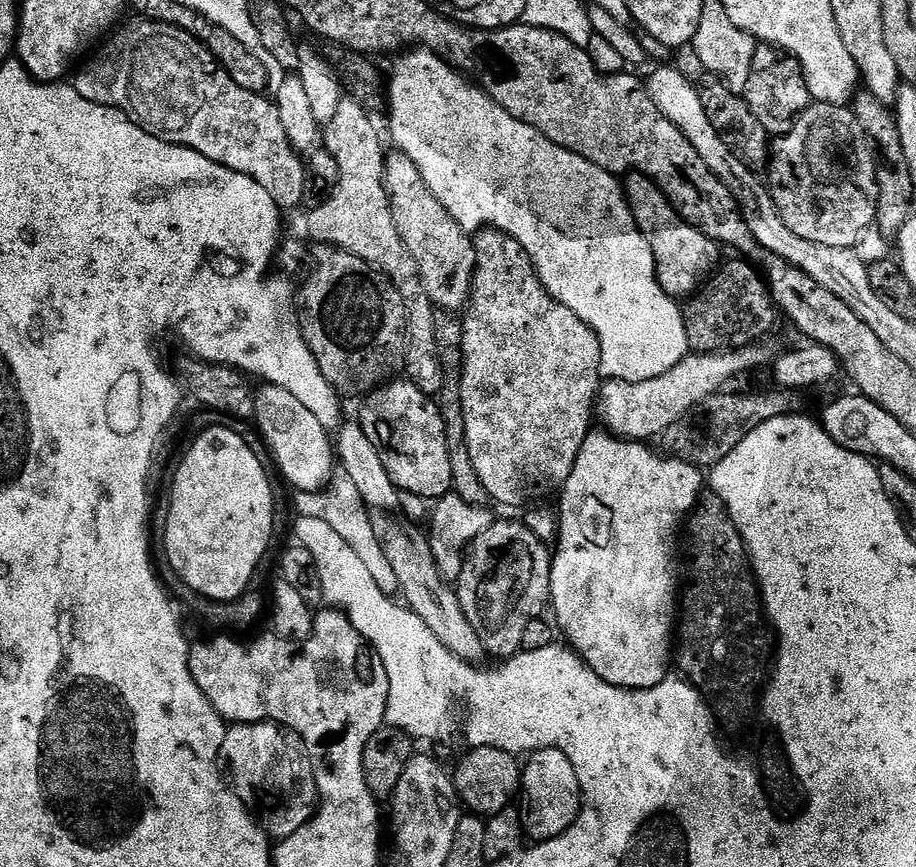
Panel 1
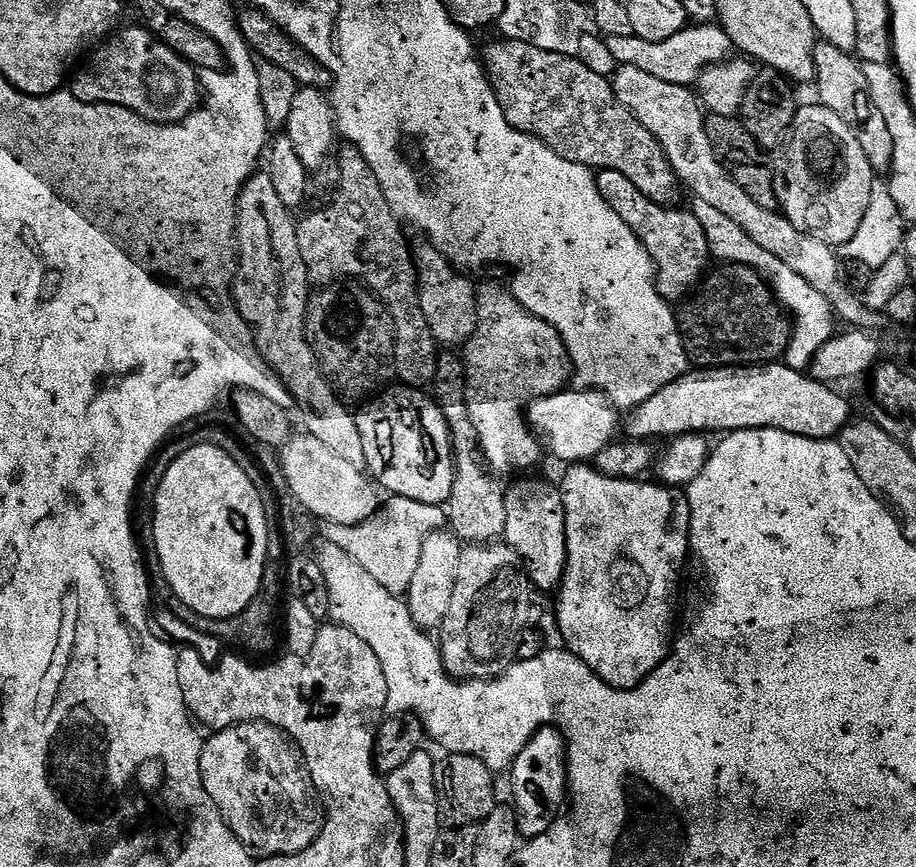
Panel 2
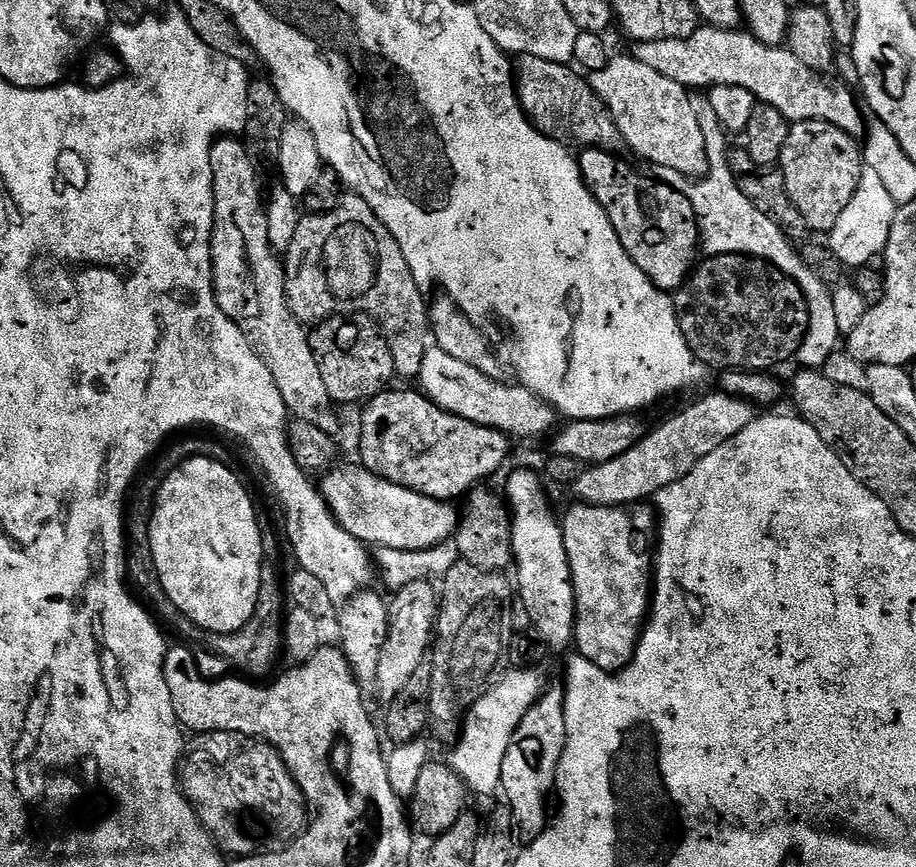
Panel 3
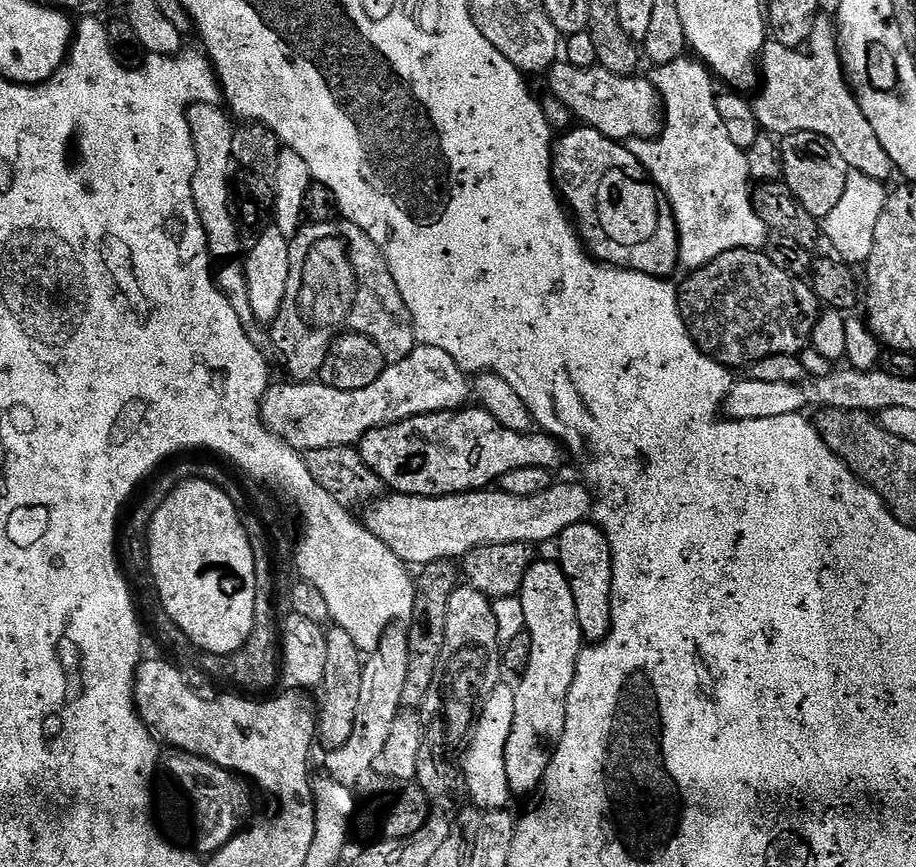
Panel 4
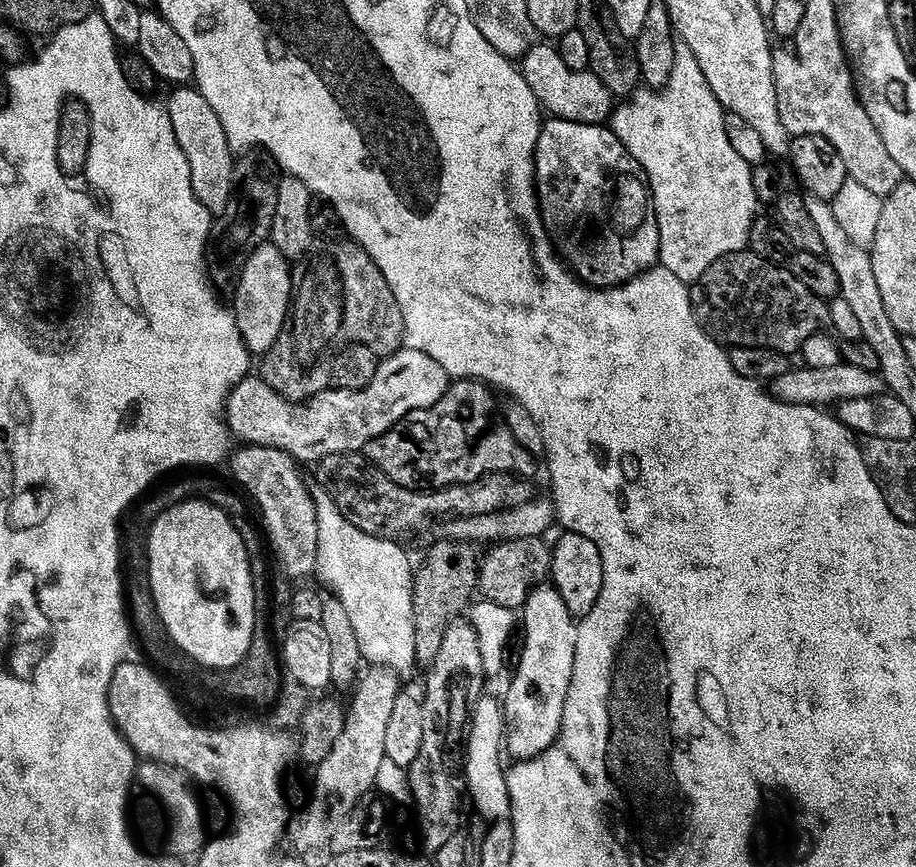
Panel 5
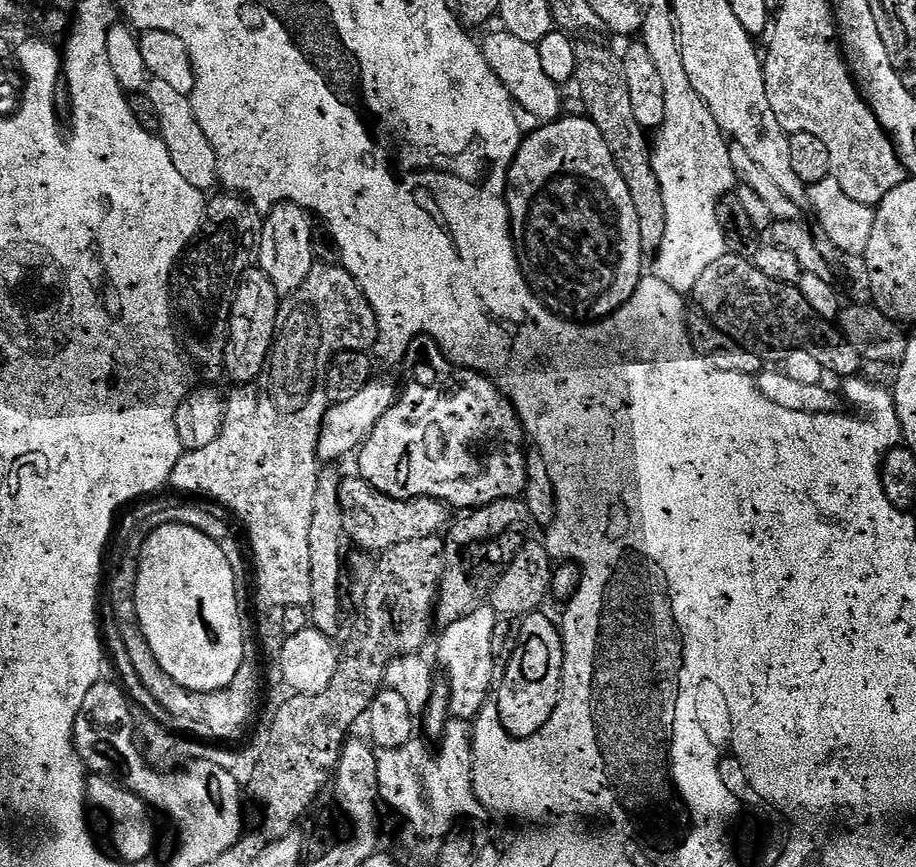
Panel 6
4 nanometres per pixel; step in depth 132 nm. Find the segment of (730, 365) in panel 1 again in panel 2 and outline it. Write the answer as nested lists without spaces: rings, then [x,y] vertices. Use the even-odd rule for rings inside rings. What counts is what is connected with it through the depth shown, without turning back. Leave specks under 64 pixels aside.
[[[561,390],[552,396],[544,396],[535,401],[530,408],[530,416],[537,420],[548,431],[546,448],[560,460],[567,462],[588,462],[607,444],[617,439],[616,431],[621,431],[622,416],[611,400],[599,390],[579,390],[568,392]]]

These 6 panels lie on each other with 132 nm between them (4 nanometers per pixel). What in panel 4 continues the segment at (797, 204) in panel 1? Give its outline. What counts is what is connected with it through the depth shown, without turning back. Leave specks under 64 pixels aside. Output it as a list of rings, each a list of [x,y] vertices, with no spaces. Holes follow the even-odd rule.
[[[793,132],[790,136],[783,137],[784,174],[783,183],[789,190],[810,210],[810,214],[823,218],[838,206],[842,194],[846,191],[846,178],[850,171],[846,158],[838,154],[838,146],[830,142],[822,134],[813,132]]]

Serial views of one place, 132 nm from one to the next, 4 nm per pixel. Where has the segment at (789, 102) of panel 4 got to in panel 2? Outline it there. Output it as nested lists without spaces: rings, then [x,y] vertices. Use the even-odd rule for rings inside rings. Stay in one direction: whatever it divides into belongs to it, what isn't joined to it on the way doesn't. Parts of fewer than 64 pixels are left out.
[[[709,22],[699,26],[685,26],[674,38],[666,38],[662,42],[650,42],[646,38],[633,35],[630,37],[607,37],[610,51],[614,54],[617,65],[638,66],[638,70],[646,70],[646,74],[654,74],[654,78],[662,78],[662,82],[692,86],[699,81],[701,72],[711,64],[718,64],[729,59],[734,45],[719,23]]]

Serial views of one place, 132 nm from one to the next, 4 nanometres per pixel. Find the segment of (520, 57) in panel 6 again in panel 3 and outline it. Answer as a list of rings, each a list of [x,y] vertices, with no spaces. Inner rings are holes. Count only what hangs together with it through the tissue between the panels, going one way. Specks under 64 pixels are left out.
[[[613,55],[602,70],[591,73],[590,83],[598,98],[608,107],[612,121],[620,132],[621,141],[637,152],[644,160],[649,160],[656,168],[669,168],[686,178],[703,178],[708,174],[708,155],[706,142],[696,117],[697,105],[692,104],[689,89],[683,88],[674,78],[666,78],[666,74],[658,74],[651,66],[645,66],[636,60],[635,55]]]

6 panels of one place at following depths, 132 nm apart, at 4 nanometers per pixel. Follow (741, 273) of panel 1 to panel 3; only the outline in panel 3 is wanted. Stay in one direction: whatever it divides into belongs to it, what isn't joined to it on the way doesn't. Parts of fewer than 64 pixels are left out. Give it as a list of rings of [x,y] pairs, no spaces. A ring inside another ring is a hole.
[[[726,254],[707,257],[703,262],[705,264],[701,263],[674,293],[680,329],[697,361],[708,370],[720,368],[749,372],[772,370],[775,364],[791,361],[808,329],[808,307],[799,286],[782,274],[782,270],[756,256]]]

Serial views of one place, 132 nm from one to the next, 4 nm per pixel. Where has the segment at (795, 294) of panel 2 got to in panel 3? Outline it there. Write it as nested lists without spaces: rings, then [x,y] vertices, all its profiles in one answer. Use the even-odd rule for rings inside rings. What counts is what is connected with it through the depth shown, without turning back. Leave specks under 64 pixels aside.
[[[701,103],[696,109],[696,117],[706,142],[708,174],[703,178],[693,179],[689,183],[692,185],[686,188],[686,195],[690,206],[694,206],[694,214],[700,227],[700,243],[703,255],[705,257],[725,256],[726,254],[756,256],[759,260],[765,260],[766,263],[773,264],[775,268],[782,270],[782,274],[786,274],[791,278],[802,290],[808,307],[808,329],[794,357],[795,363],[800,363],[799,367],[804,370],[823,369],[825,367],[823,364],[835,354],[836,347],[839,344],[841,347],[842,344],[842,333],[838,330],[838,321],[834,315],[833,289],[829,287],[821,273],[808,267],[808,263],[800,256],[797,245],[784,236],[782,230],[778,230],[778,226],[774,226],[774,222],[770,222],[770,218],[766,218],[766,214],[762,214],[762,210],[758,210],[758,206],[754,206],[754,202],[750,202],[750,198],[746,198],[746,194],[742,194],[737,177],[735,175],[732,177],[732,168],[728,165],[728,144],[724,141],[726,133],[718,122],[717,116],[714,115],[714,110],[710,110],[708,103]]]

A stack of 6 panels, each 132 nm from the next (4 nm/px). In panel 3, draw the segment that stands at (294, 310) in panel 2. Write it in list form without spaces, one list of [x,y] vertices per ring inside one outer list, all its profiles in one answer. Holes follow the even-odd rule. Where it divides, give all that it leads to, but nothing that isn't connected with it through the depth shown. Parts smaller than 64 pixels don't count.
[[[236,138],[217,140],[212,145],[210,162],[218,170],[212,227],[212,278],[218,306],[266,362],[289,413],[297,420],[331,429],[326,382],[322,382],[322,370],[318,370],[309,333],[304,333],[305,325],[294,318],[288,305],[285,261],[270,242],[266,200],[262,192],[260,196],[261,177],[254,162],[250,162],[250,154],[246,154],[246,146]]]

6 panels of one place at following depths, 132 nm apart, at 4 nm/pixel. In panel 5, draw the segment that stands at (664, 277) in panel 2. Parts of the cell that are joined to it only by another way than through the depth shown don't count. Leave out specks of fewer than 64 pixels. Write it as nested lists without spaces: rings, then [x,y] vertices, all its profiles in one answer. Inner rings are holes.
[[[545,119],[536,147],[535,187],[540,218],[544,221],[548,239],[580,283],[589,288],[619,288],[648,269],[657,267],[660,231],[648,186],[636,160],[611,127]]]

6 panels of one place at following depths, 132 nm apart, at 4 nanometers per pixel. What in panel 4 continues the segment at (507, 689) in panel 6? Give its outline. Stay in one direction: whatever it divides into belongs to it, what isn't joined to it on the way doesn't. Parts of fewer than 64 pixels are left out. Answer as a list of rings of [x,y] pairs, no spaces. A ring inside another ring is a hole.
[[[537,559],[529,566],[518,597],[525,611],[526,636],[532,639],[532,649],[524,677],[515,685],[514,726],[506,742],[506,778],[513,793],[532,792],[535,788],[537,791],[543,785],[552,753],[566,726],[566,702],[582,647],[574,594],[555,559]]]

